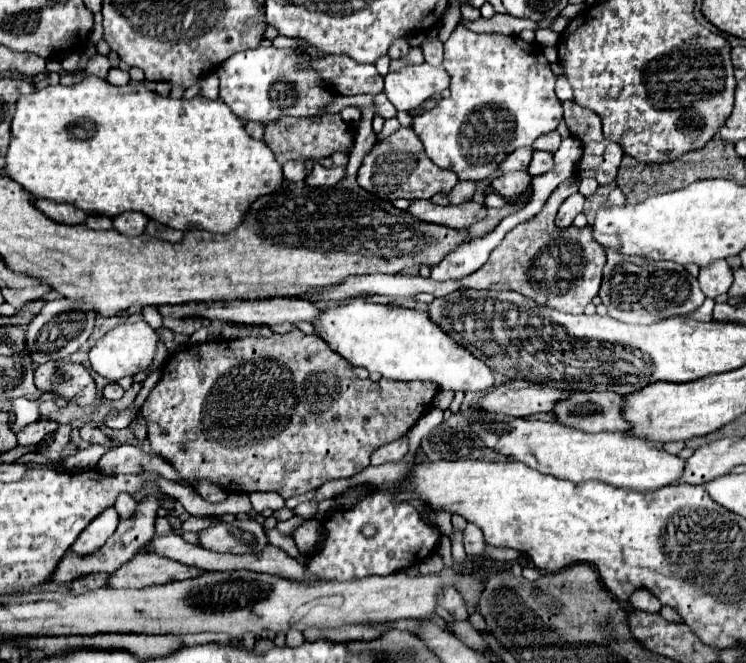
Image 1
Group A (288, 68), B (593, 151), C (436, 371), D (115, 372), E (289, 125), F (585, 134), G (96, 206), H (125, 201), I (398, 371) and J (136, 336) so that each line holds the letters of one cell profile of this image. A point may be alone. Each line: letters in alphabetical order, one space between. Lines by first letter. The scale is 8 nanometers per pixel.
A
B
C I
D J
E
F
G H

